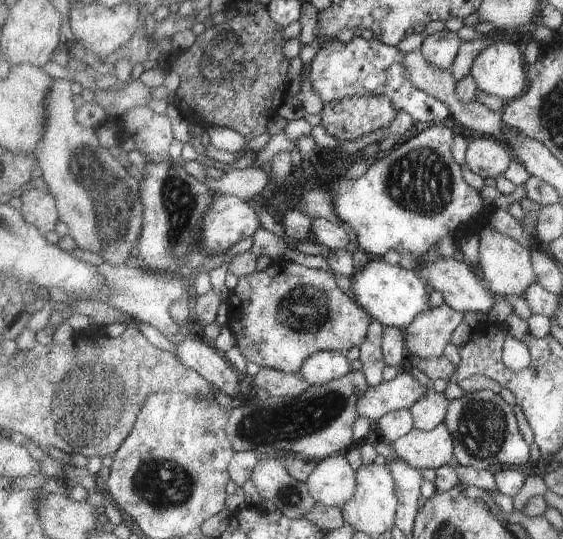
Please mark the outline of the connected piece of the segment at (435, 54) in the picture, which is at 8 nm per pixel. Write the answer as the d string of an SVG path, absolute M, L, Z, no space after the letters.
M446 28L434 35L427 36L420 51L429 64L438 69L451 69L464 42L459 38L457 30Z

